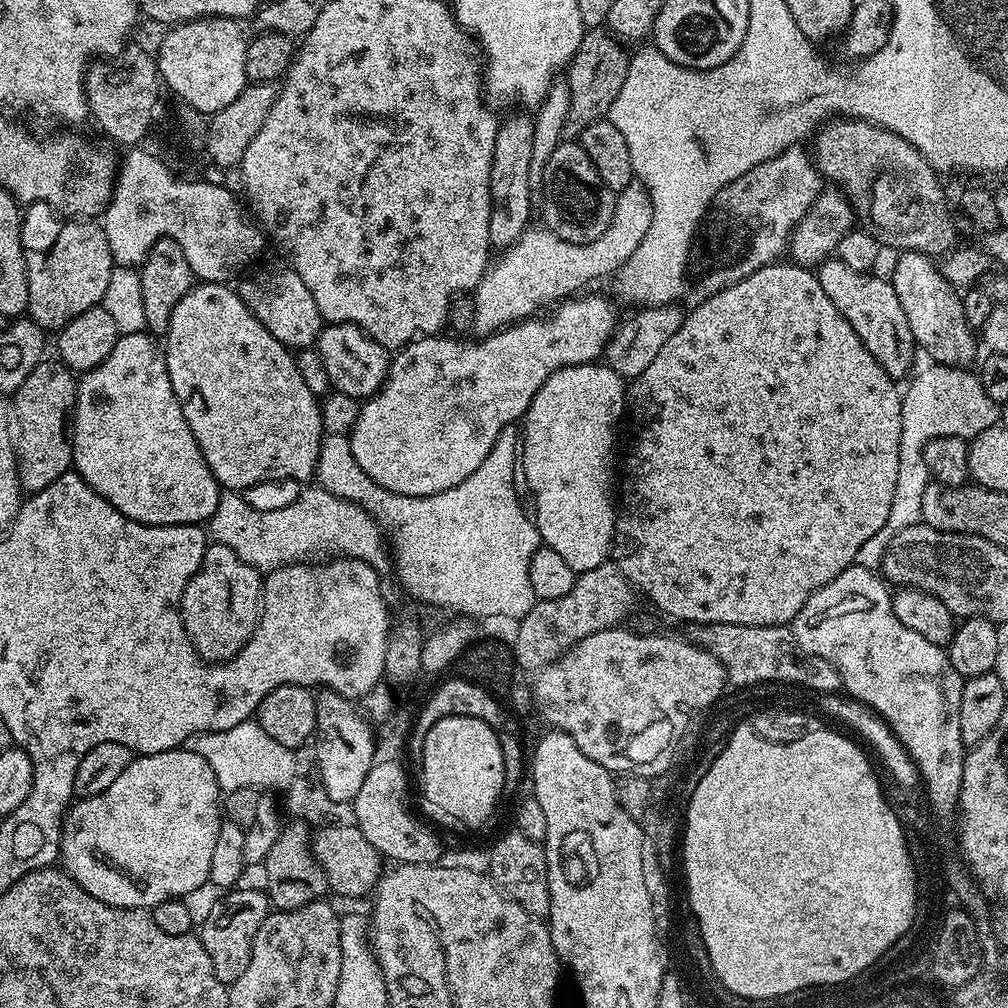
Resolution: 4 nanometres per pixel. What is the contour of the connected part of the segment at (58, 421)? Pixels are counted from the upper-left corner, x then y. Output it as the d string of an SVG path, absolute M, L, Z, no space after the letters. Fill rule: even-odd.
M45 358L18 386L14 393L14 443L16 445L16 471L20 473L20 486L25 493L40 492L50 482L57 480L63 472L72 468L72 442L70 439L70 410L76 407L76 386L78 380L71 368L61 364L59 359Z

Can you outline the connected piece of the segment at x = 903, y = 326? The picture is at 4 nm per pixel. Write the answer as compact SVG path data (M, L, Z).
M829 258L821 262L815 269L818 282L822 282L822 290L838 306L838 314L854 326L854 334L862 338L866 350L874 354L878 366L886 370L893 378L901 378L912 368L918 357L918 345L914 334L910 334L910 322L906 322L906 313L902 310L902 302L898 302L898 294L894 294L891 279L884 280L872 272L850 270L846 262Z

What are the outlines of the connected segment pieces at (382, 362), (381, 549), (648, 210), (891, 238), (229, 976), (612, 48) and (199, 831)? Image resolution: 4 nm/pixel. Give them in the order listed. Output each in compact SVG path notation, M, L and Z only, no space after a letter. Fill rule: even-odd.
M328 324L321 327L320 337L316 339L314 347L326 365L326 374L330 374L330 382L335 391L350 394L355 400L363 402L384 385L390 363L389 349L383 348L358 326Z
M308 486L312 488L308 488L304 493L301 494L297 500L292 500L289 504L284 504L281 508L274 508L272 510L268 510L266 508L258 508L252 504L250 504L246 499L242 498L241 493L238 493L234 490L226 490L221 493L218 510L215 511L208 521L208 532L211 536L211 539L217 543L226 546L228 549L234 550L243 561L247 564L254 565L254 567L261 571L261 573L268 573L276 568L280 568L283 564L298 564L301 562L316 562L321 558L332 558L339 554L341 557L347 558L349 560L361 560L362 562L366 562L370 566L374 566L376 571L384 574L387 573L386 570L390 568L390 552L386 547L386 537L380 527L377 524L376 519L368 513L362 506L358 506L354 502L350 502L349 500L340 500L334 494L330 494L327 490L319 486Z
M634 182L626 186L626 190L616 193L616 209L610 218L610 226L606 226L604 233L594 242L566 242L549 228L529 226L516 242L497 255L500 256L497 260L495 257L480 285L474 289L480 324L498 324L503 328L527 320L535 317L539 308L555 305L584 290L579 288L611 277L628 261L630 254L638 250L638 242L646 238L650 218L654 218L654 210L648 189Z
M832 118L815 129L811 144L810 152L821 177L841 184L837 185L848 197L859 223L861 220L885 249L921 252L936 258L957 243L956 224L944 209L937 169L906 138L868 120Z
M237 887L229 891L217 902L214 910L206 917L204 924L199 925L198 935L206 954L210 954L210 962L214 965L214 974L226 985L232 985L242 978L246 966L250 966L250 950L254 946L254 934L258 934L258 926L267 918L270 901L267 891L256 888Z
M589 29L566 69L566 79L570 90L570 107L563 126L564 138L577 139L591 122L603 119L622 90L629 69L630 58L621 50L619 41L605 29Z
M183 746L171 748L158 754L137 755L122 770L122 775L110 785L110 790L106 790L97 796L91 796L85 800L73 803L68 811L64 813L64 829L60 832L60 860L63 871L86 890L98 902L106 902L115 908L143 908L152 909L158 902L166 902L177 898L186 897L192 890L209 883L210 857L214 854L214 846L218 846L218 830L222 823L222 789L215 777L214 770L210 764L202 758L201 754L192 753Z

